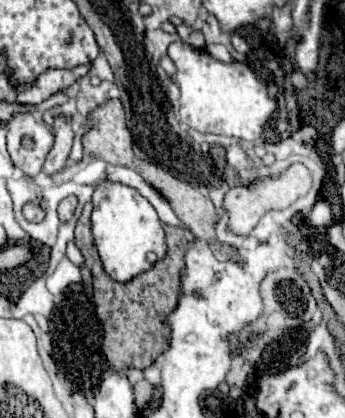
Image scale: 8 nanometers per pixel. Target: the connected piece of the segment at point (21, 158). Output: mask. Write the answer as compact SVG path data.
M17 112L7 122L7 150L13 164L27 176L43 170L53 140L53 132L35 118L35 112Z

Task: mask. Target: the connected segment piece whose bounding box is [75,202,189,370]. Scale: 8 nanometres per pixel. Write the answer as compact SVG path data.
M91 202L83 206L83 212L77 220L75 228L75 242L85 256L87 268L93 272L93 286L95 286L95 314L103 326L103 352L111 366L115 368L147 368L155 362L155 358L167 348L167 326L165 318L171 308L177 304L179 296L179 272L183 268L183 254L189 244L187 228L185 226L167 226L167 256L159 260L151 270L135 276L129 282L115 282L107 276L103 270L103 264L99 260L99 254L93 246L91 236Z

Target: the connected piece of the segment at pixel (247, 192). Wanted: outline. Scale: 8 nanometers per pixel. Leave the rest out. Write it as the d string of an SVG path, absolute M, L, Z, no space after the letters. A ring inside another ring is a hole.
M295 162L281 174L253 180L247 186L229 188L229 192L225 194L225 208L229 210L229 228L237 234L249 234L263 214L267 214L269 210L281 210L285 206L291 206L297 198L305 196L311 190L311 184L313 184L313 176L309 168L301 162Z

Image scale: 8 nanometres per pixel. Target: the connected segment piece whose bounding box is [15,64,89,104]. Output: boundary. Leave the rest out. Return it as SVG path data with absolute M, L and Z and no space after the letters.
M89 64L71 68L71 70L49 68L43 74L39 74L31 84L17 84L15 86L17 102L19 104L39 104L39 102L47 100L51 94L55 94L57 90L63 90L63 88L71 86L87 70L89 70Z

